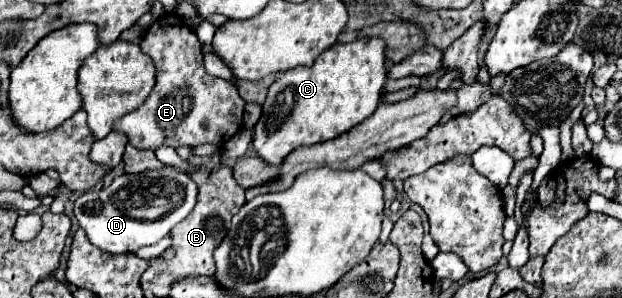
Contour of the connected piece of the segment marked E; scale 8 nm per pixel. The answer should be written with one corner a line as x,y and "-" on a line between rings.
166,16
156,20
140,42
142,52
154,60
156,86
140,108
114,122
114,130
126,134
130,144
140,150
156,150
162,144
178,148
206,142
222,148
242,128
246,102
232,82
204,70
204,54
194,30
182,22
168,22

